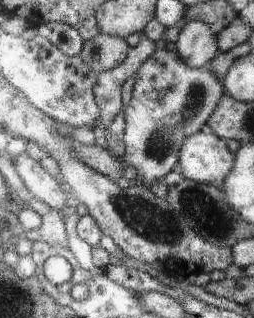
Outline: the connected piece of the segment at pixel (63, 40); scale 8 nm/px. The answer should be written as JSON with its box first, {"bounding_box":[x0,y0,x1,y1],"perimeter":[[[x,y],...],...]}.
{"bounding_box":[39,22,87,55],"perimeter":[[[47,22],[39,26],[40,36],[49,37],[57,47],[69,53],[69,55],[79,55],[85,51],[87,45],[83,33],[65,22]]]}

